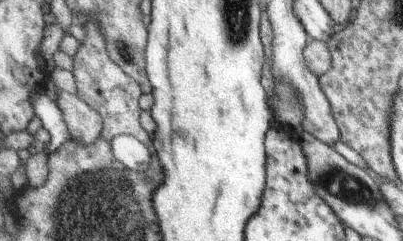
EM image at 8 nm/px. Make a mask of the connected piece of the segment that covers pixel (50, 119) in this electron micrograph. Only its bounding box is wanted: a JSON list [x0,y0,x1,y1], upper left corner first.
[32,89,71,153]

